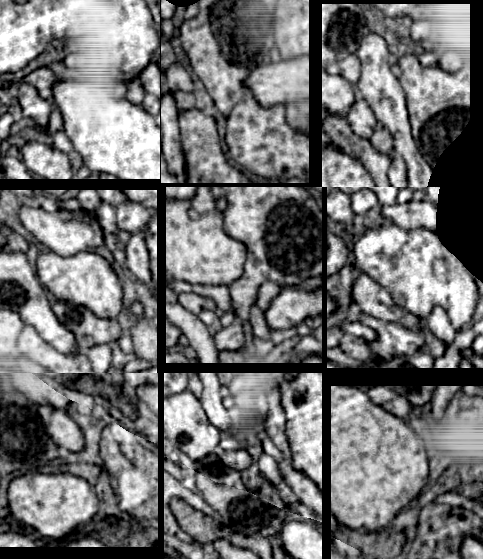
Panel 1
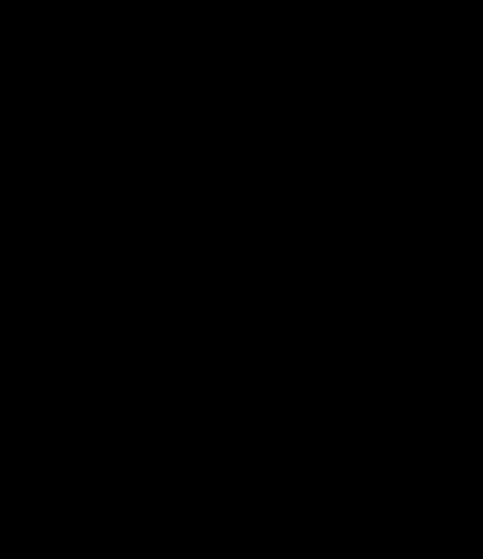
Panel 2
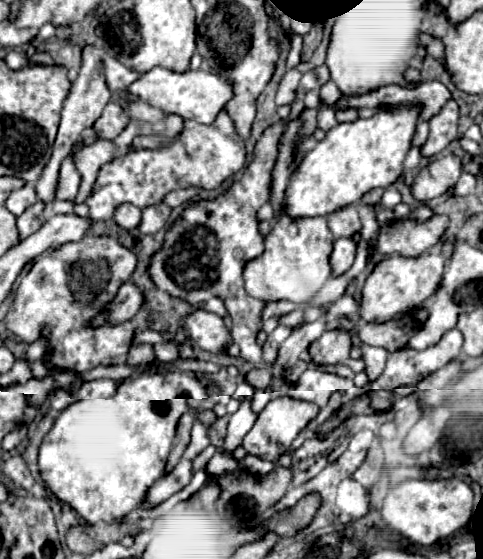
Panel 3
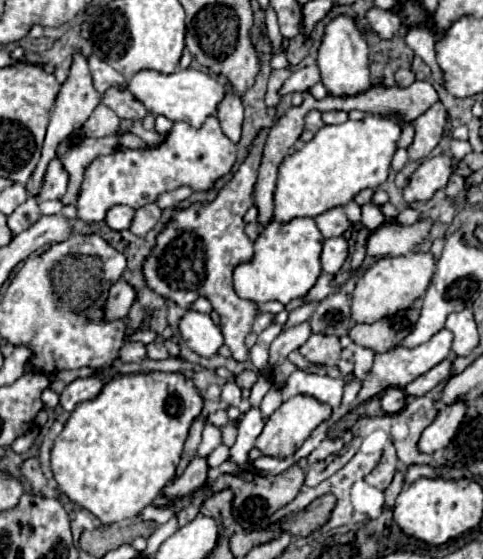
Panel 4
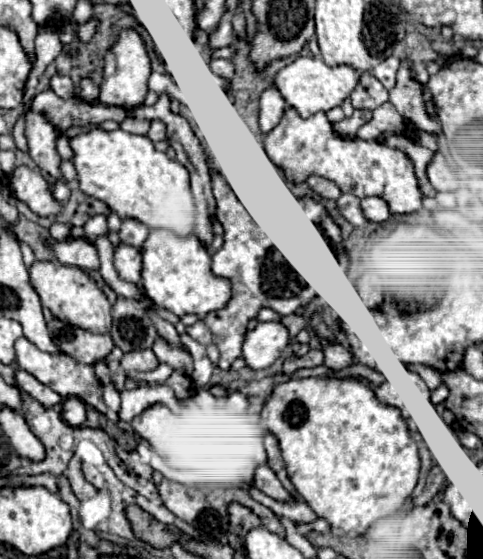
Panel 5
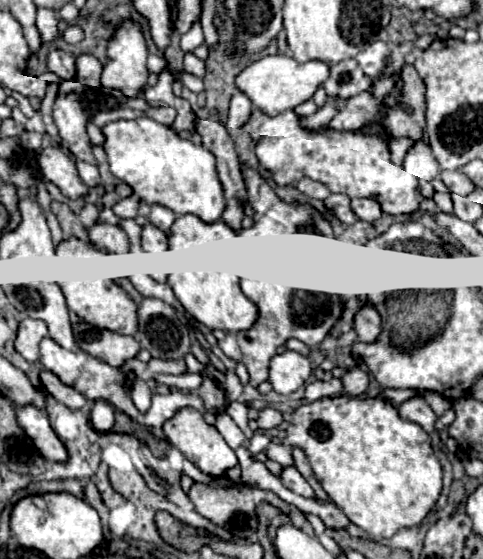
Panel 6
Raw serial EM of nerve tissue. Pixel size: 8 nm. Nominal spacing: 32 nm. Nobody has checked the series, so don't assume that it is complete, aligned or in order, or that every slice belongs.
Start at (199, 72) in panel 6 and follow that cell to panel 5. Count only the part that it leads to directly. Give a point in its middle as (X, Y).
(222, 67)

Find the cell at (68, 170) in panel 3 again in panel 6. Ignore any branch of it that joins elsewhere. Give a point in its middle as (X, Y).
(421, 167)

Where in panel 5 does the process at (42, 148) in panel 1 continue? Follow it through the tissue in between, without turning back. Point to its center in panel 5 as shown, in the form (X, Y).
(29, 185)

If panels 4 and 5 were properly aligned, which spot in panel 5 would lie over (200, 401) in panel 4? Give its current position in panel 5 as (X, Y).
(267, 410)

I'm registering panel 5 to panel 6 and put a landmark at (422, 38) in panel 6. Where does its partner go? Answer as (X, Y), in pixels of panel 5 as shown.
(437, 56)

